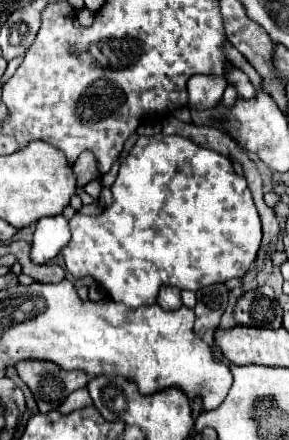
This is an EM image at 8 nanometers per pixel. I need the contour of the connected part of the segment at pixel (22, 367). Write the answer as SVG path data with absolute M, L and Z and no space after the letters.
M20 361L16 371L32 391L40 413L58 409L72 391L82 389L88 383L84 371L64 371L50 361Z

